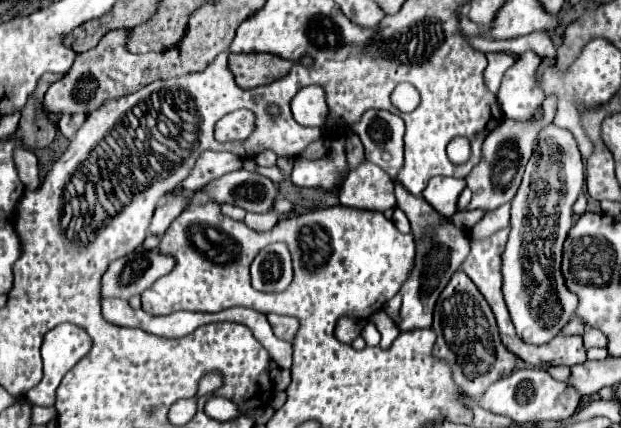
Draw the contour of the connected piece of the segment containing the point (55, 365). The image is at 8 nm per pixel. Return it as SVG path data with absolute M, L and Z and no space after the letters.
M62 323L58 327L54 327L52 331L48 331L44 335L44 343L42 343L42 359L44 359L44 379L40 381L40 385L36 385L34 389L30 389L26 393L26 397L34 403L34 405L42 405L42 407L52 407L56 401L56 389L62 381L62 377L86 355L90 353L88 349L92 347L90 335L80 329L78 325L72 323Z

